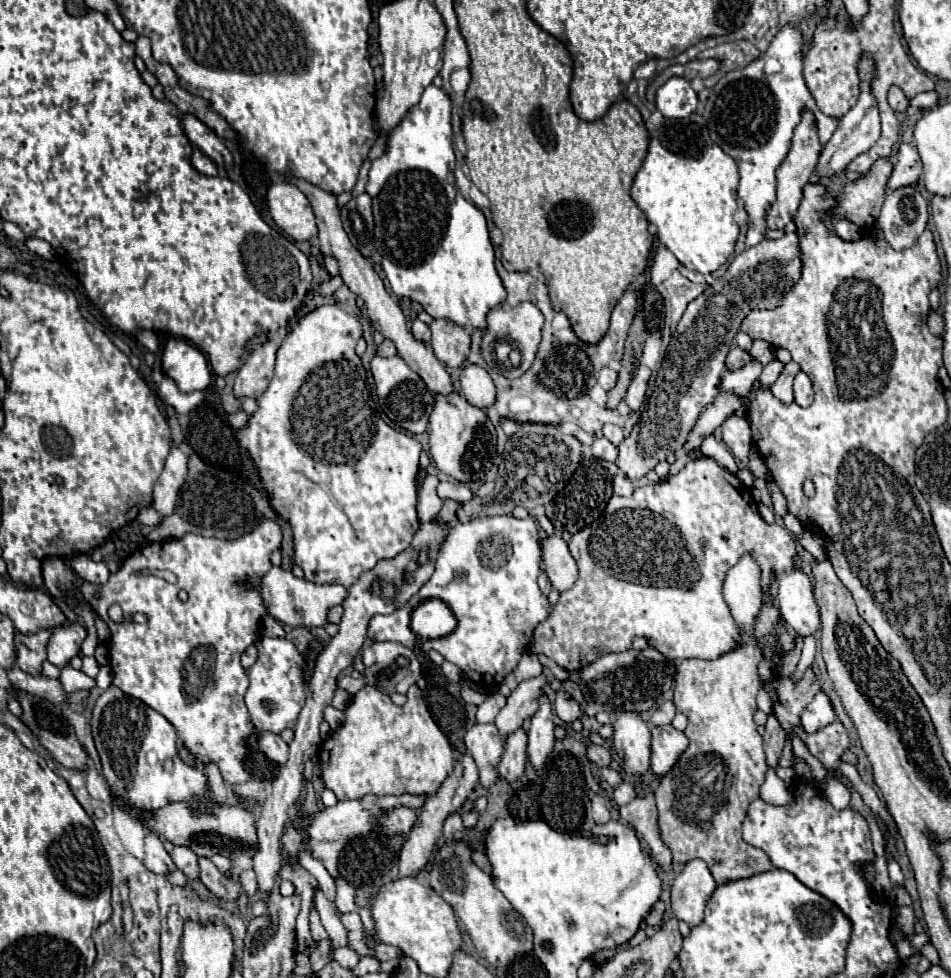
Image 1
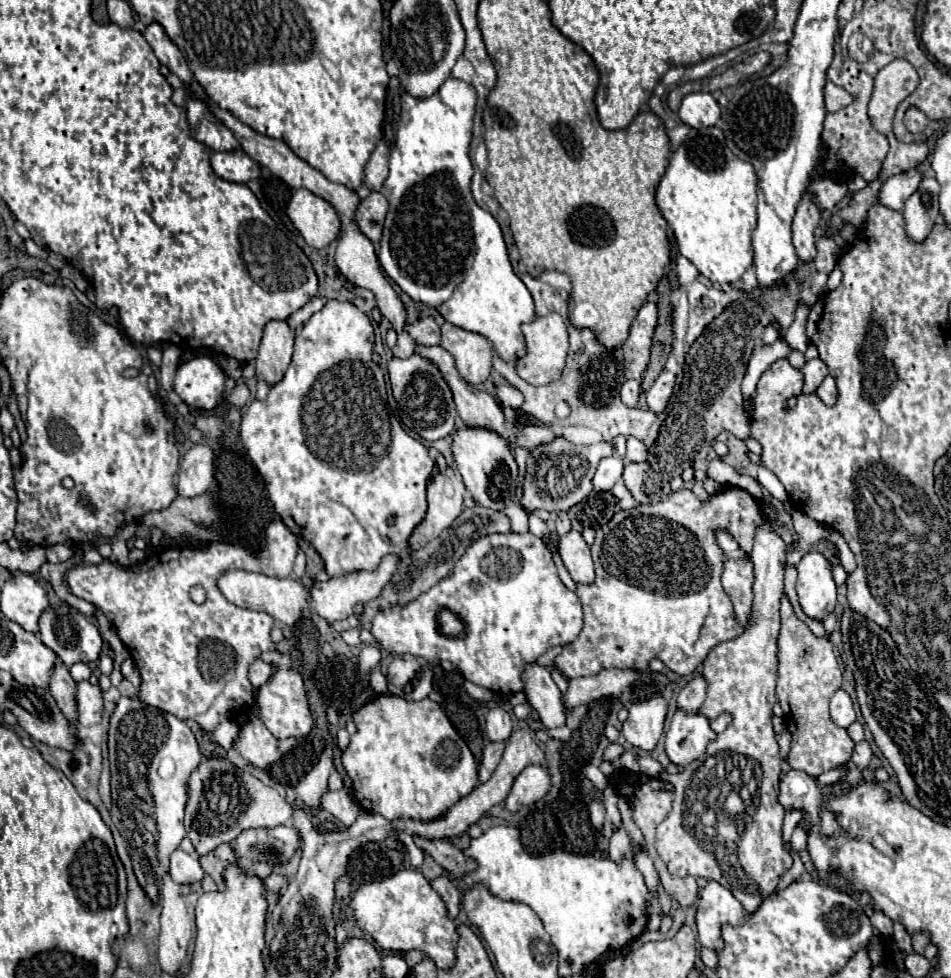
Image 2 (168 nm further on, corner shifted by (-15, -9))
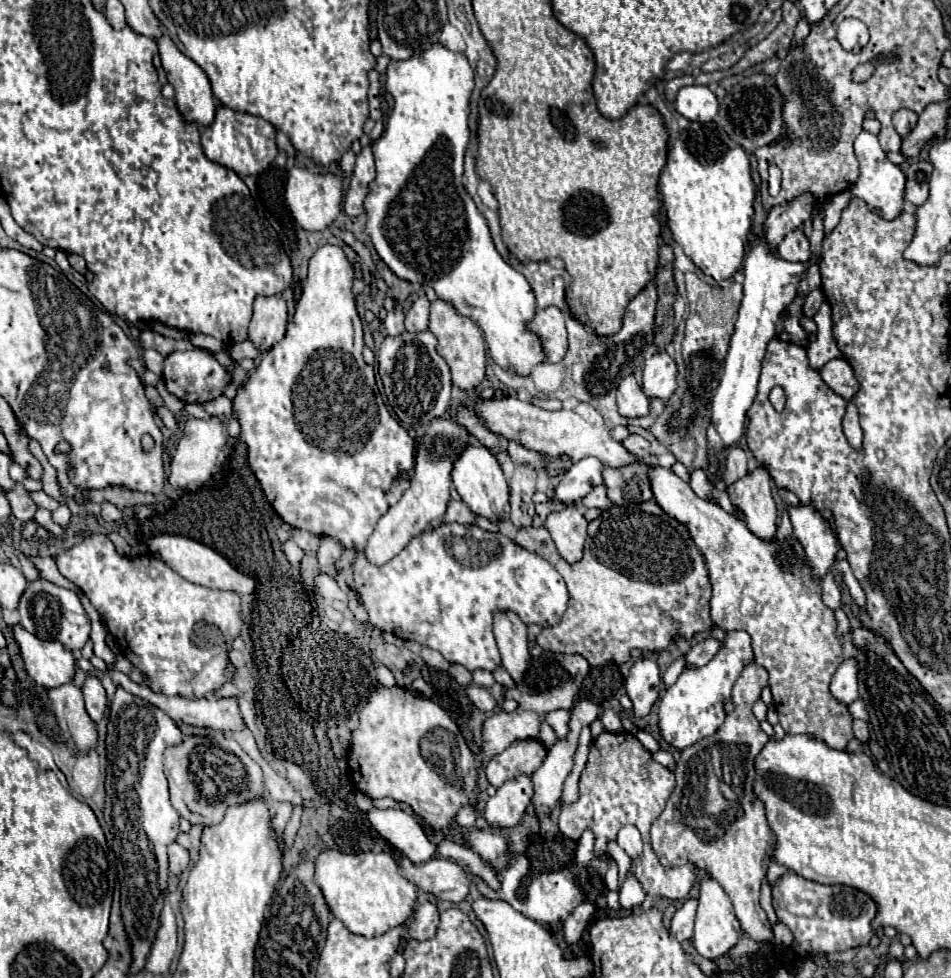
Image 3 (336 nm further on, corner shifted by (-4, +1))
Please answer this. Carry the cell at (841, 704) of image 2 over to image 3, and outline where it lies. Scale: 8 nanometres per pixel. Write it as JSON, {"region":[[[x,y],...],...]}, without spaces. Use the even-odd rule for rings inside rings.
{"region":[[[854,660],[840,664],[830,682],[830,694],[844,706],[850,706],[858,698],[858,676]]]}

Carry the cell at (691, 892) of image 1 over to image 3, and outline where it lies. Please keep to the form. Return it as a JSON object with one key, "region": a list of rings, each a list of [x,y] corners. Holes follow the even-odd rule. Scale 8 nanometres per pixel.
{"region":[[[714,878],[702,880],[698,884],[698,912],[696,912],[696,924],[694,924],[694,936],[692,936],[692,944],[696,946],[698,954],[702,954],[704,958],[716,960],[730,946],[736,944],[740,932],[742,932],[740,922],[734,914],[734,906],[732,906],[728,894],[724,892],[724,888]]]}

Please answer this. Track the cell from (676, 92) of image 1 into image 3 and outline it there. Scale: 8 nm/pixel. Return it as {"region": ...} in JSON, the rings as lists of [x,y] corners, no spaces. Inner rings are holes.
{"region":[[[684,86],[678,90],[674,108],[688,120],[710,122],[718,112],[718,100],[708,86]]]}

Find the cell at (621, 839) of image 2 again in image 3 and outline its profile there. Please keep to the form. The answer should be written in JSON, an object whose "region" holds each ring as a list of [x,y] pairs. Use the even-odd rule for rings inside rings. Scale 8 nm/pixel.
{"region":[[[608,860],[608,868],[606,868],[606,876],[604,876],[604,884],[608,890],[618,890],[618,864],[616,860]]]}

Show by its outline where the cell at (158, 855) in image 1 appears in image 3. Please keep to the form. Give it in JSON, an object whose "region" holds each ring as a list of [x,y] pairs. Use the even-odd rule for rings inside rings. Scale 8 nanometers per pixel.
{"region":[[[172,842],[168,846],[168,858],[170,858],[170,872],[172,874],[182,874],[188,868],[188,850],[184,850],[180,844]]]}

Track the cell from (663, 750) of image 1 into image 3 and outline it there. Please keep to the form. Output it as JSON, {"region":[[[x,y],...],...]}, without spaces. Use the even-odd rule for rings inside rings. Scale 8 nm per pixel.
{"region":[[[740,630],[740,632],[728,632],[724,650],[720,650],[706,666],[698,670],[684,668],[678,682],[670,686],[660,700],[660,710],[658,710],[660,736],[678,750],[688,748],[706,736],[712,736],[718,730],[720,722],[724,722],[726,718],[722,702],[730,700],[730,690],[734,680],[740,676],[742,668],[752,660],[754,656],[752,656],[750,638],[746,632]]]}

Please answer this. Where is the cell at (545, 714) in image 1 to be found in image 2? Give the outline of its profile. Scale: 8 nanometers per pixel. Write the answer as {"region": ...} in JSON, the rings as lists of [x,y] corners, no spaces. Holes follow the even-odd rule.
{"region":[[[527,664],[523,668],[521,680],[525,684],[525,694],[531,706],[539,712],[541,722],[547,728],[557,728],[565,724],[565,708],[561,702],[561,692],[553,682],[549,668],[535,664]]]}

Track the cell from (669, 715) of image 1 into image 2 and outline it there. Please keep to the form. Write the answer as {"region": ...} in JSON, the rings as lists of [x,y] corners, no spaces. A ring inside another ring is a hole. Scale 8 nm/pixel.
{"region":[[[695,672],[695,676],[683,686],[677,698],[677,706],[685,712],[697,712],[707,696],[707,682],[703,680],[701,672]]]}

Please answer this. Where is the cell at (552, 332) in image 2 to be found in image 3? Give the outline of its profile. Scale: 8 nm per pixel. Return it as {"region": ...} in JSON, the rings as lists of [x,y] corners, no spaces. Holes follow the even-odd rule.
{"region":[[[556,306],[536,310],[534,318],[526,326],[534,336],[540,338],[544,350],[544,362],[560,362],[568,348],[562,312]]]}

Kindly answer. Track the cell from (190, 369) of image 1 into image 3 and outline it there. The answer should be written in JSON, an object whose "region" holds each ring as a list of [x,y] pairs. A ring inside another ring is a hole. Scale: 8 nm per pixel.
{"region":[[[186,350],[186,352],[172,352],[166,362],[164,362],[164,372],[162,380],[166,384],[166,390],[180,398],[182,402],[198,402],[204,404],[208,400],[214,400],[216,396],[222,394],[226,382],[228,382],[228,372],[220,366],[220,362],[206,350]]]}

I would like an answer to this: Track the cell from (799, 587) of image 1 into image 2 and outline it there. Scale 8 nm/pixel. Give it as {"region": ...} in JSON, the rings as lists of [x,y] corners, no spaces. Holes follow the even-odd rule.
{"region":[[[809,550],[797,564],[797,594],[803,612],[823,622],[837,602],[837,586],[829,560],[819,550]]]}

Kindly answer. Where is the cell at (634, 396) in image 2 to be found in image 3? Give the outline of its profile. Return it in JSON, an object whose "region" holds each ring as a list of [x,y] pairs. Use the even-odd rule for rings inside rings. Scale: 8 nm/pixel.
{"region":[[[632,374],[622,378],[622,382],[618,384],[618,412],[626,418],[646,416],[650,410],[648,404],[650,404],[650,400],[648,400],[648,396],[644,396],[636,378]]]}

